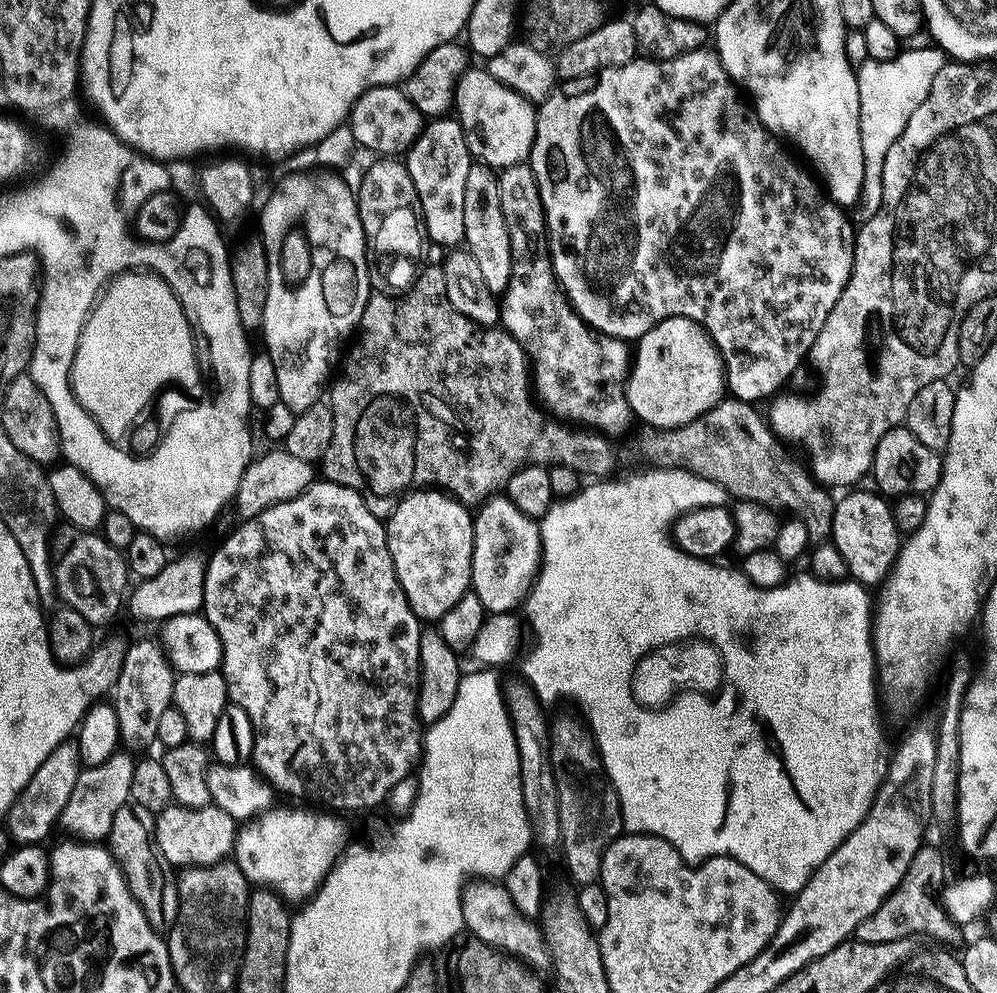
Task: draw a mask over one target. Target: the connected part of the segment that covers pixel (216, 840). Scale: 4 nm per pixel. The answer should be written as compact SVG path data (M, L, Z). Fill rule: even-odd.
M176 806L167 813L166 819L168 824L158 828L158 848L169 865L216 866L233 855L238 837L238 824L222 809L215 806L206 808Z

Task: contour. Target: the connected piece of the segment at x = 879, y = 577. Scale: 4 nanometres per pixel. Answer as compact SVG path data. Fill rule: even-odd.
M852 490L849 496L844 496L841 500L835 501L836 509L834 510L833 528L830 537L831 543L835 544L838 554L842 554L842 558L846 558L846 566L848 567L848 575L855 583L861 586L868 586L867 584L877 584L877 586L883 585L889 576L893 573L893 568L897 565L897 560L900 557L900 549L902 547L902 533L896 529L896 523L892 517L892 504L889 503L883 495L877 494L875 491L872 492L856 492L860 490Z

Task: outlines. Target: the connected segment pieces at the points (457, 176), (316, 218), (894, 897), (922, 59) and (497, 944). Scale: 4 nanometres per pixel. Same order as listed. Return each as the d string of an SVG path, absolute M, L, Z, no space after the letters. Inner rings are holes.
M436 118L425 123L420 137L408 149L406 167L414 182L414 190L418 190L420 215L429 241L463 241L462 210L466 198L466 174L470 174L470 166L473 162L474 157L468 151L462 126L455 118Z
M355 195L344 196L340 204L316 204L316 212L312 212L312 220L306 224L306 235L308 245L312 248L312 265L310 274L301 284L293 287L280 273L280 268L268 268L268 297L262 329L264 344L268 347L265 348L266 355L270 362L274 362L274 371L278 373L280 403L290 406L290 410L298 414L321 403L323 396L320 395L323 392L325 395L326 385L329 383L328 375L341 359L342 349L345 347L344 339L357 331L362 310L370 295L368 249L364 243L364 231L356 209Z
M921 846L918 854L914 854L914 862L910 862L910 870L885 900L882 906L866 922L862 922L854 933L855 939L863 944L877 944L878 942L894 942L920 936L934 936L938 940L956 940L961 929L948 916L942 903L942 889L944 880L944 856L936 848Z
M935 46L912 48L901 51L893 60L867 60L855 69L860 99L860 133L862 134L862 158L864 159L863 203L875 205L882 194L882 166L886 162L886 152L906 130L910 114L922 106L934 74L946 62L945 53Z
M480 882L477 888L469 887L463 893L460 905L464 915L464 926L477 940L487 947L527 966L529 969L553 967L552 951L544 941L541 925L523 916L514 906L510 894L499 883Z

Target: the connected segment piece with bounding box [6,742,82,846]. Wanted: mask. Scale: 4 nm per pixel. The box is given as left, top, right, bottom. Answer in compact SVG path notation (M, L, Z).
M72 742L58 745L50 758L34 770L34 778L26 782L8 811L6 832L17 845L40 844L51 834L52 827L60 824L60 815L66 810L66 802L70 802L70 794L74 794L74 782L78 782L81 771L80 749Z

